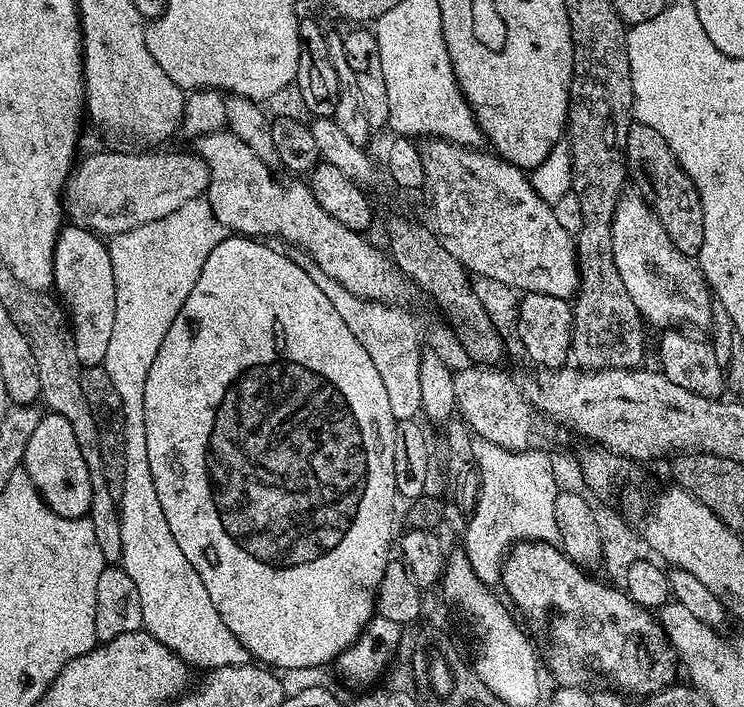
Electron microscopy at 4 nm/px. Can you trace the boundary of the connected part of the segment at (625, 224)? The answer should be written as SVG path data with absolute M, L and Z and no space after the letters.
M639 194L628 195L621 195L614 210L612 241L614 266L618 266L634 306L649 325L657 324L660 330L683 325L683 320L688 324L710 323L714 297L704 273L670 242L670 234L666 234L652 207Z

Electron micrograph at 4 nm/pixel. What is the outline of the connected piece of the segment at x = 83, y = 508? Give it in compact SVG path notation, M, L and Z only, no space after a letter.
M45 411L41 415L30 442L26 442L26 454L22 465L24 473L32 479L36 491L50 510L62 518L83 520L90 510L91 482L90 470L82 450L78 450L74 430L66 418L57 412Z

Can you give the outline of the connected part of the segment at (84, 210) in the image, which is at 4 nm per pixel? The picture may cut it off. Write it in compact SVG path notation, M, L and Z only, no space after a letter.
M96 152L83 157L73 167L62 197L67 219L111 238L173 214L186 202L203 197L210 179L206 162L188 152Z

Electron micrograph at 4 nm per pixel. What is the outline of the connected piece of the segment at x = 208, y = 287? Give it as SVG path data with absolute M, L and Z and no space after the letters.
M228 234L218 246L210 252L206 258L205 265L202 266L201 276L194 283L194 288L186 302L182 303L182 308L178 316L174 318L173 325L167 330L166 336L162 339L162 344L158 347L157 357L154 362L150 362L150 374L146 374L146 394L145 394L145 424L146 424L146 447L147 457L150 460L150 471L154 478L154 487L158 490L158 506L162 506L162 511L166 514L166 520L170 524L170 534L174 534L174 542L178 542L182 554L186 554L186 562L198 570L202 578L202 586L206 594L210 594L210 602L214 602L214 610L222 618L226 626L234 633L234 638L246 646L249 657L261 665L272 670L280 668L316 668L319 664L331 665L337 656L341 656L345 650L360 637L362 630L368 625L377 611L377 592L382 582L383 572L390 559L390 553L394 548L394 536L392 540L392 515L396 512L396 500L398 493L394 482L394 446L396 445L396 425L398 421L394 414L390 414L390 401L386 395L386 386L382 382L382 377L378 374L378 369L374 367L374 362L370 359L370 354L366 354L366 349L362 347L362 342L354 338L354 334L347 328L346 322L342 322L338 310L334 310L334 302L322 294L318 282L314 282L312 272L304 269L302 265L295 264L288 256L283 256L276 248L271 248L271 243L261 242L256 238L249 238L239 234Z

